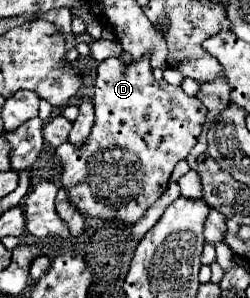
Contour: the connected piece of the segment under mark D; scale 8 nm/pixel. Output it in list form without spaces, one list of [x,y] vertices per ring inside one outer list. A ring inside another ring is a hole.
[[[149,55],[135,63],[125,65],[117,57],[109,57],[99,63],[95,79],[95,125],[83,147],[75,147],[69,141],[55,149],[57,159],[63,165],[61,183],[71,197],[71,203],[87,217],[119,219],[123,223],[137,223],[145,211],[165,193],[169,177],[177,161],[185,159],[195,147],[203,129],[207,109],[197,97],[187,95],[181,87],[165,81],[155,81],[151,73]]]

